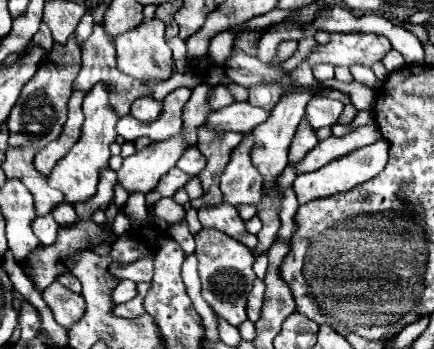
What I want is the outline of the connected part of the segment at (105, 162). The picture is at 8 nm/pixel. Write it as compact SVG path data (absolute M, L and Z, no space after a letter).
M103 83L95 85L83 101L83 113L85 113L85 123L81 129L81 137L79 141L73 145L73 149L69 151L67 157L63 157L55 169L49 175L49 185L59 189L65 195L65 203L75 205L75 203L83 203L89 197L93 197L93 193L97 191L97 183L101 179L101 171L109 169L109 145L115 141L117 133L115 133L115 123L117 123L117 115L115 111L109 107L109 91Z

